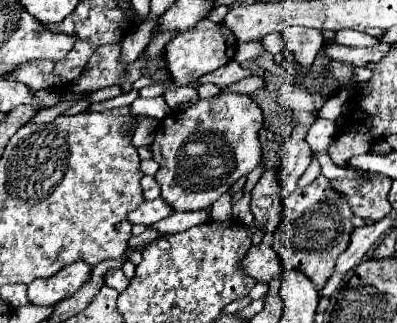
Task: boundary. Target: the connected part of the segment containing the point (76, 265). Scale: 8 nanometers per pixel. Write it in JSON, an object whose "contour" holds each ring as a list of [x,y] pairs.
{"contour":[[[73,262],[71,266],[59,270],[55,278],[47,278],[47,280],[37,278],[27,286],[29,302],[39,306],[53,306],[61,302],[63,298],[75,294],[83,286],[83,282],[89,280],[89,272],[91,266],[87,266],[87,262]]]}

